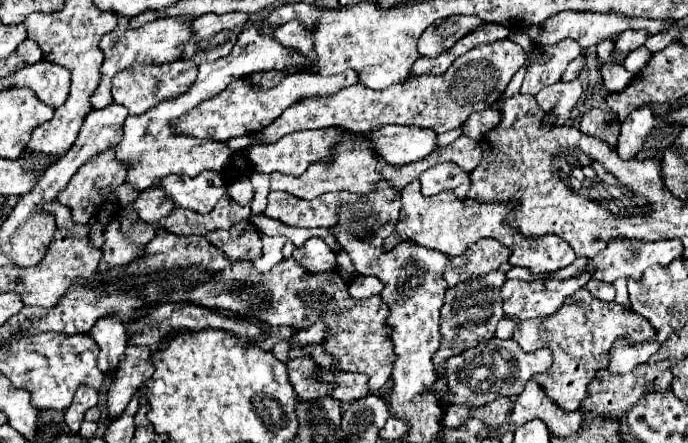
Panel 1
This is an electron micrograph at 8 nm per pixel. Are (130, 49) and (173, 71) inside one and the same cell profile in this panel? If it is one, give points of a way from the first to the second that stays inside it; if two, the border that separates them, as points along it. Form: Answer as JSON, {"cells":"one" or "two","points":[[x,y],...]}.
{"cells":"two","points":[[113,103],[111,89],[116,74],[139,65],[159,66],[182,58]]}

